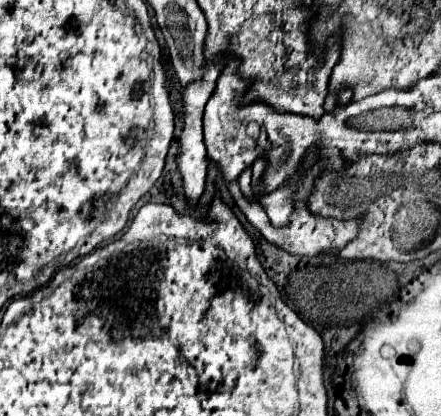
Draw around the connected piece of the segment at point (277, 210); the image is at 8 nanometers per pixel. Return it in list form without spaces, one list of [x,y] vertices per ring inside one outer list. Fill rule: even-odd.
[[[288,183],[284,187],[280,187],[274,193],[268,193],[266,197],[262,197],[262,205],[266,205],[266,213],[270,217],[270,221],[278,227],[286,225],[290,213],[292,213],[292,185]]]

